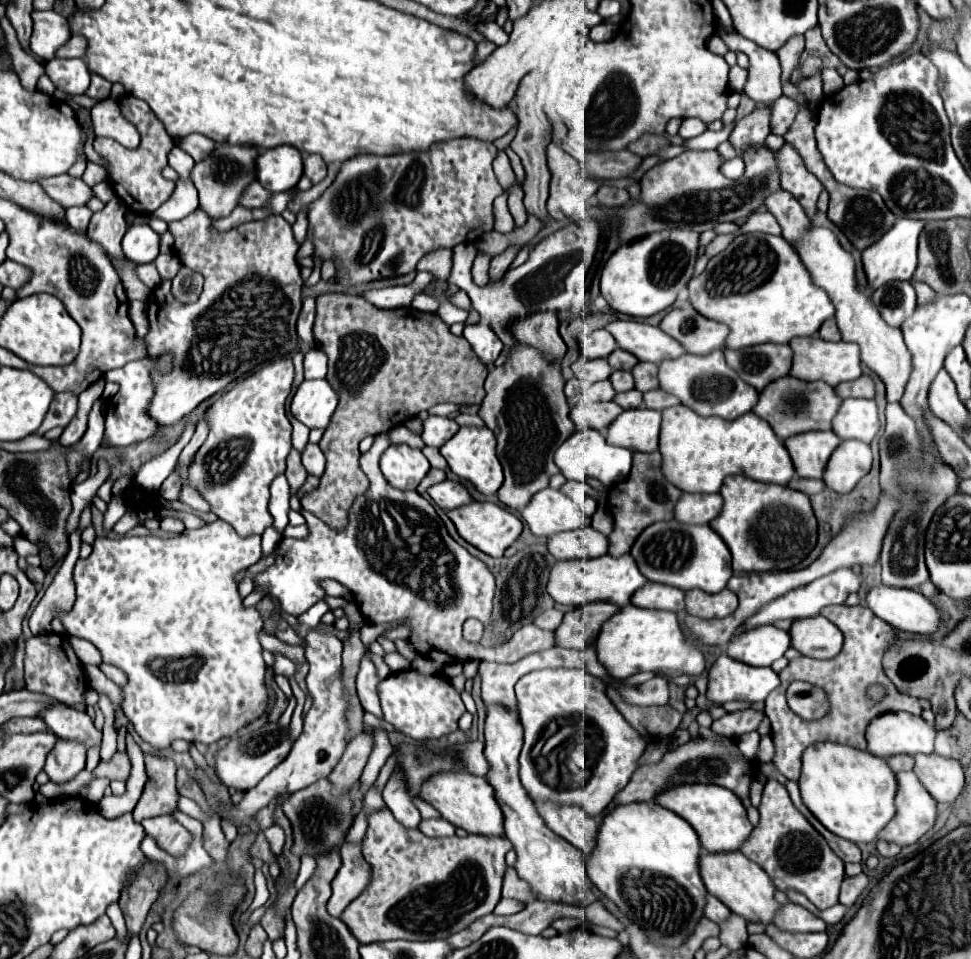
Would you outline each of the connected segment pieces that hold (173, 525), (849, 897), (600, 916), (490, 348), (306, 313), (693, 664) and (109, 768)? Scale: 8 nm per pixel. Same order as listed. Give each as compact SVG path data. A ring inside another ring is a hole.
M165 518L165 520L161 520L160 528L163 528L165 532L173 532L173 534L181 534L185 530L183 522L177 520L177 518Z
M859 874L859 876L847 876L841 884L841 894L839 894L839 904L843 906L853 906L857 902L857 898L861 896L861 892L867 888L869 880L865 874Z
M599 900L593 902L593 904L589 904L589 906L585 908L585 912L587 912L587 920L589 920L591 924L609 926L609 928L613 928L613 930L617 930L617 932L621 932L621 930L625 928L625 924L623 924L619 918L615 918Z
M487 324L465 326L463 336L469 340L469 344L473 346L473 352L479 356L481 362L483 360L495 362L503 350L503 342L499 342L497 334Z
M307 298L307 300L303 300L303 310L297 320L297 336L305 344L311 344L311 340L313 340L313 332L311 332L313 318L315 318L315 300Z
M627 604L623 608L619 608L619 612L607 620L607 624L603 624L603 632L599 632L597 640L595 640L595 650L597 650L597 658L603 666L607 666L607 674L611 674L613 678L629 678L635 672L685 672L689 676L699 676L705 670L705 658L699 652L699 648L695 644L689 644L679 628L677 616L675 612L667 612L667 610L645 610L645 608L637 608L633 604Z
M113 754L113 758L109 762L99 762L99 766L93 770L93 778L103 778L107 776L109 780L123 780L127 782L129 778L129 756L127 754Z

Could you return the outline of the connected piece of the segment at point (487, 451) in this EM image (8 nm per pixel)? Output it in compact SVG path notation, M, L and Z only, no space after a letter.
M467 426L459 428L459 432L441 446L441 454L447 460L451 472L471 482L477 488L477 492L491 496L501 488L503 468L495 454L495 434L489 428L467 428Z

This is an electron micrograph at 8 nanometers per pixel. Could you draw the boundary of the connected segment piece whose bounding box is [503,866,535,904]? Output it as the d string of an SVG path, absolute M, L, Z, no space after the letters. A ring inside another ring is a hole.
M507 866L507 872L503 876L503 896L505 898L515 898L515 900L521 900L523 904L529 904L533 902L535 898L531 896L531 890L529 890L529 884L519 880L517 872L513 868Z

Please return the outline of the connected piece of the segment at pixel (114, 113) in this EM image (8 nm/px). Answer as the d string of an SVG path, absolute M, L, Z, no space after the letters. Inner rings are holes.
M103 100L91 108L91 120L95 136L107 136L117 140L126 148L135 148L139 144L139 132L133 128L131 122L123 118L119 112L117 100Z

